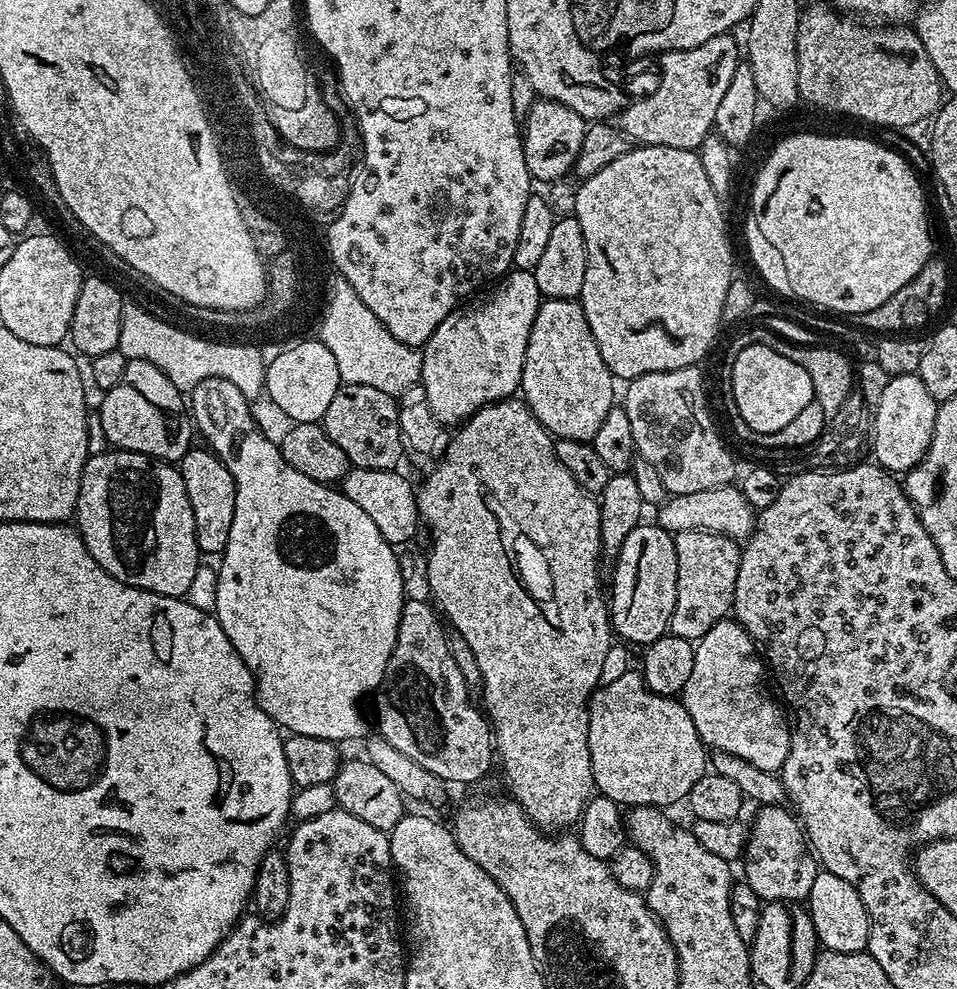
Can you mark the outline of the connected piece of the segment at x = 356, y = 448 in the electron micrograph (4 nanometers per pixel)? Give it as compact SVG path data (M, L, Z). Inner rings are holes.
M341 383L331 399L322 419L326 434L340 449L354 468L396 470L401 467L400 455L405 455L399 428L397 401L374 386Z

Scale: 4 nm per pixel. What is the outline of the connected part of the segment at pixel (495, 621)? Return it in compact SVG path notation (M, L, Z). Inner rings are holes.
M509 398L500 400L496 404L488 404L482 410L478 410L473 416L469 416L463 424L455 429L454 435L444 449L442 455L439 457L436 469L425 478L421 484L418 484L418 491L416 493L416 505L420 511L420 518L423 527L426 529L432 528L432 549L428 552L428 588L432 591L431 599L438 605L439 611L442 613L443 619L449 625L456 627L458 635L464 639L466 647L472 651L472 660L476 663L476 668L480 671L480 680L484 683L484 704L482 703L483 711L486 713L486 719L492 729L494 737L494 748L498 753L498 764L504 767L504 776L508 779L508 788L511 799L517 800L522 806L522 810L529 818L534 821L536 827L545 830L568 830L568 828L579 821L581 814L584 812L584 807L594 795L594 774L592 773L592 763L590 762L590 726L588 725L588 701L593 692L596 691L598 685L601 683L602 677L600 675L604 672L604 663L608 660L608 655L612 652L612 640L614 641L614 633L612 630L612 618L610 615L610 604L606 599L606 588L600 585L600 558L602 559L602 549L600 543L599 532L599 516L600 516L600 502L593 493L587 492L582 486L578 486L578 482L574 478L574 474L570 474L570 470L566 470L566 466L562 466L562 462L558 462L558 454L556 453L556 446L552 433L546 431L542 426L542 422L538 422L538 418L534 416L528 405L520 398Z

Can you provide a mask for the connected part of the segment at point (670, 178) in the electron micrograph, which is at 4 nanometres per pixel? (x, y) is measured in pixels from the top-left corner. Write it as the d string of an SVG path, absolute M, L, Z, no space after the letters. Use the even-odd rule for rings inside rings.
M632 146L622 158L614 158L610 166L602 166L598 174L583 177L579 181L580 189L576 192L574 215L578 226L582 226L582 238L586 242L586 278L578 297L584 307L586 322L590 322L590 334L598 342L602 362L611 370L617 381L627 382L642 374L654 374L662 370L678 370L699 365L700 359L712 348L720 324L724 320L726 290L730 290L732 273L732 244L728 241L728 224L724 221L724 208L721 197L714 194L706 173L702 170L699 155L691 148L671 148L670 146Z

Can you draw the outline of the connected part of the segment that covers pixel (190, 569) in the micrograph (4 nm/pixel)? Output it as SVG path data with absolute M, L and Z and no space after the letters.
M105 450L89 455L82 470L82 482L78 490L74 524L81 538L86 542L86 550L90 550L94 562L98 562L98 566L102 566L102 570L106 570L111 576L118 578L118 582L126 582L126 586L150 590L154 594L162 594L163 596L187 597L190 582L194 579L194 570L198 570L202 563L202 553L194 534L194 510L190 510L190 498L186 498L186 486L182 482L179 467L162 460L156 460L153 456L123 450Z

